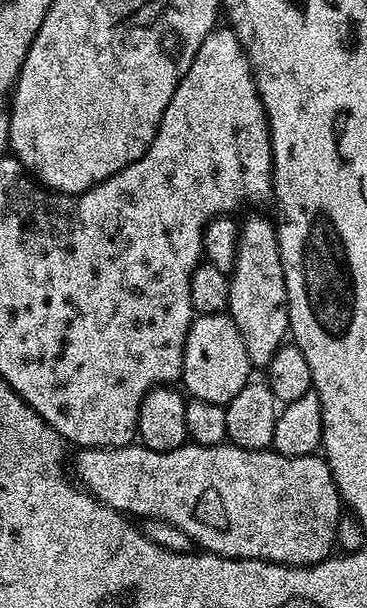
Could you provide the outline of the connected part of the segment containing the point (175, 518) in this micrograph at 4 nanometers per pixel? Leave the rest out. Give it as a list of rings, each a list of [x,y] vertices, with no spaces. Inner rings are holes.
[[[134,442],[128,444],[126,448],[83,448],[76,454],[78,456],[75,480],[84,491],[91,493],[94,498],[103,501],[107,506],[111,506],[116,512],[126,513],[130,517],[141,516],[140,518],[145,520],[166,520],[171,525],[177,526],[179,530],[183,530],[198,549],[212,552],[215,556],[226,556],[232,560],[266,560],[269,564],[289,564],[293,568],[307,568],[310,564],[317,564],[320,560],[328,560],[334,551],[337,542],[337,523],[343,515],[343,505],[324,455],[284,456],[272,450],[264,452],[243,450],[228,442],[215,446],[199,446],[186,442],[181,448],[170,452],[151,450],[140,442]]]

